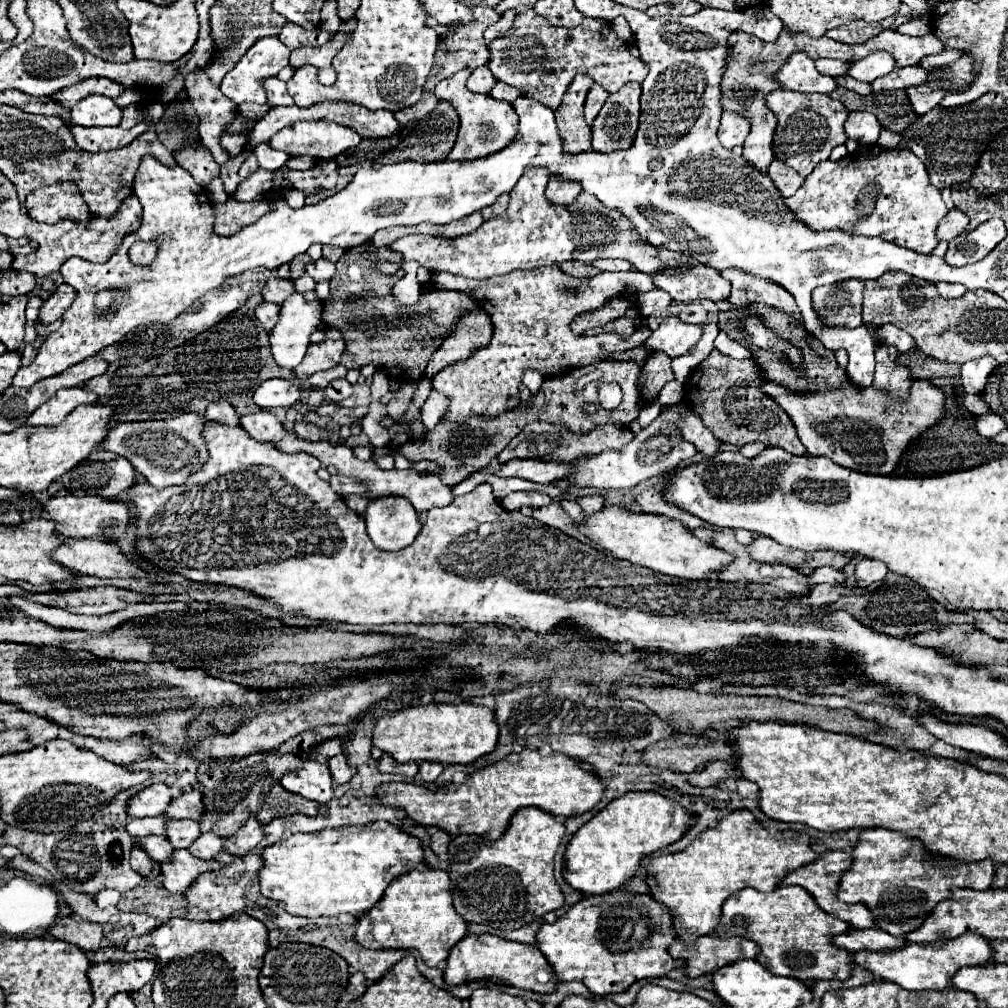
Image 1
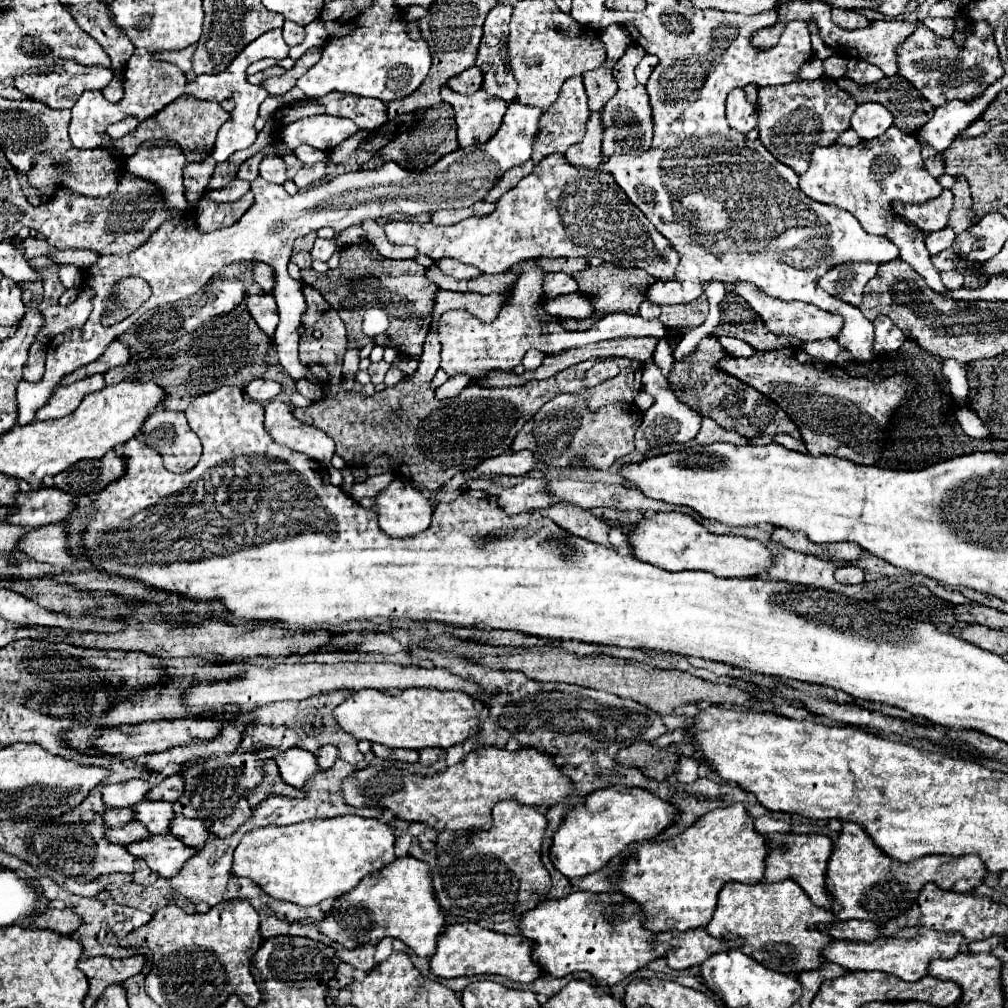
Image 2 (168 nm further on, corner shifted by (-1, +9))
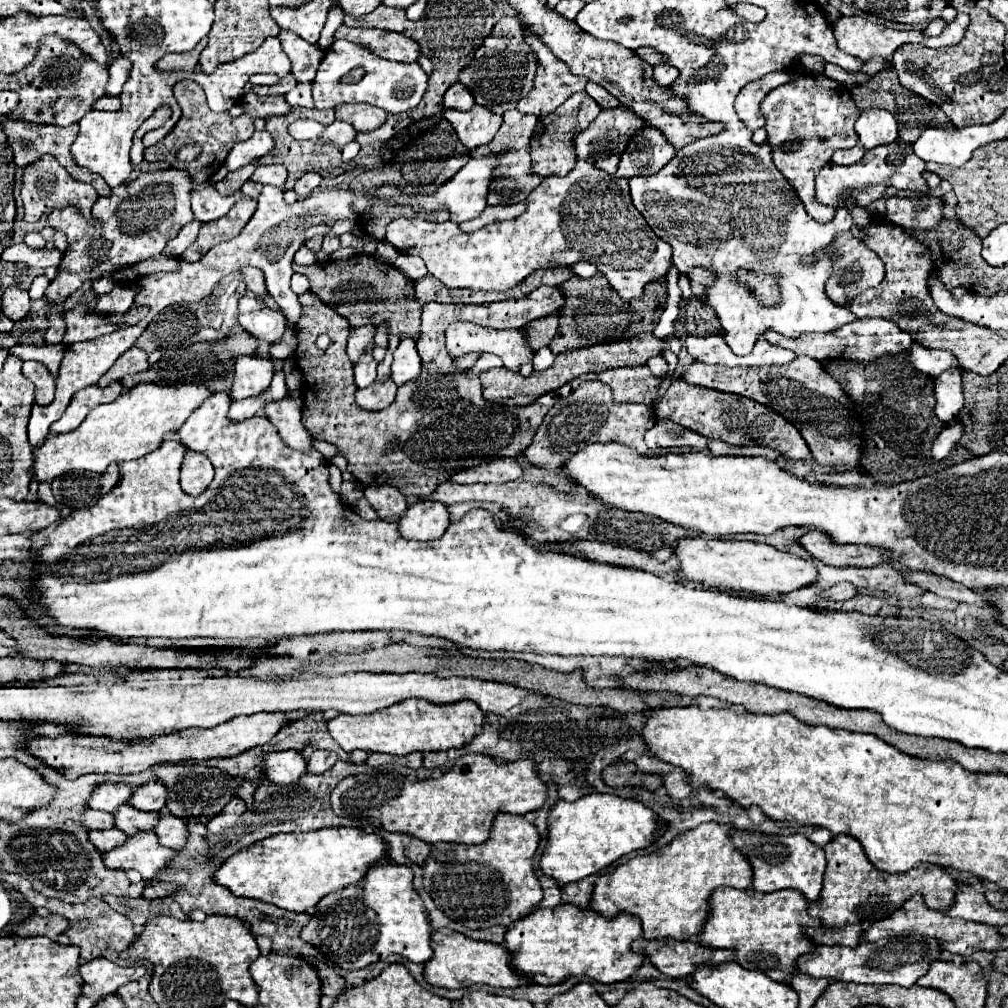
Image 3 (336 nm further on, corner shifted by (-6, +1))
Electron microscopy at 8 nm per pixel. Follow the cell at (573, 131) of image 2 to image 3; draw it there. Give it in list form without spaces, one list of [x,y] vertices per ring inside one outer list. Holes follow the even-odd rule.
[[[579,91],[575,95],[571,95],[561,107],[557,107],[555,113],[539,119],[533,137],[531,137],[531,161],[533,161],[533,171],[539,177],[547,177],[547,175],[567,175],[577,161],[575,155],[575,135],[579,135],[583,129],[587,129],[587,125],[599,115],[601,107],[587,97],[585,91]]]

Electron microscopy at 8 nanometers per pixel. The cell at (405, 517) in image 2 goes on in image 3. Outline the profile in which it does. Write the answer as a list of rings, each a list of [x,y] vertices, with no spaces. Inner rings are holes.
[[[417,501],[407,507],[399,519],[399,533],[405,539],[413,541],[431,541],[439,539],[449,527],[447,507],[439,501]]]

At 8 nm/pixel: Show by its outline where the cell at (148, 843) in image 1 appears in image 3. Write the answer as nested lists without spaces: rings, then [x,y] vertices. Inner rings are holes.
[[[107,829],[107,831],[89,831],[89,837],[99,851],[107,851],[115,849],[115,845],[123,845],[123,841],[127,841],[129,835],[125,835],[119,829]]]

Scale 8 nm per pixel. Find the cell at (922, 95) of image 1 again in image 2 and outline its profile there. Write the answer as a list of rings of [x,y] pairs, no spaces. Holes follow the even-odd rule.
[[[974,21],[966,31],[966,39],[960,47],[952,37],[938,37],[924,29],[924,25],[918,25],[918,29],[896,49],[896,53],[898,75],[908,79],[934,107],[940,107],[952,99],[972,101],[1004,75],[994,43],[994,31],[986,21]]]

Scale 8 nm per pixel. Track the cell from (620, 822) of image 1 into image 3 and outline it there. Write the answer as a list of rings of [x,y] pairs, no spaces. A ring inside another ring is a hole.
[[[589,793],[573,803],[559,801],[549,815],[549,839],[541,857],[541,869],[563,885],[581,881],[609,867],[619,857],[649,847],[655,831],[655,811],[635,799]]]

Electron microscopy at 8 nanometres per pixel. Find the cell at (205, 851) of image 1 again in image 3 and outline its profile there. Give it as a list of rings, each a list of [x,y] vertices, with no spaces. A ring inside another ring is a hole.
[[[163,809],[155,833],[157,833],[161,845],[171,847],[171,849],[183,849],[187,845],[187,837],[189,837],[189,825],[179,817],[171,817],[171,813],[167,813]]]

